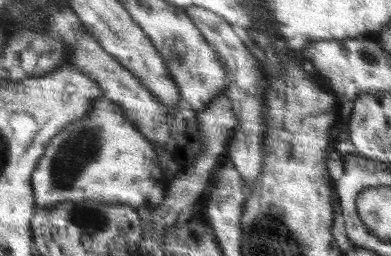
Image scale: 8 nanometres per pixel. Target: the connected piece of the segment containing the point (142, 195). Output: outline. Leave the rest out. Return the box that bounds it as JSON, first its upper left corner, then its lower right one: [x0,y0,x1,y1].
[31,95,168,211]

